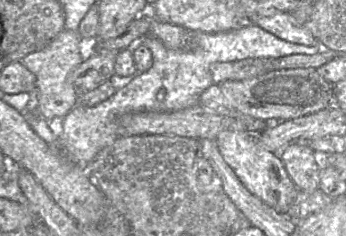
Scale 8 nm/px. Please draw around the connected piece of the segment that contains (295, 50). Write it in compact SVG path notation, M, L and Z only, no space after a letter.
M254 24L243 25L236 29L219 33L192 30L190 32L189 47L185 50L169 49L159 39L150 34L134 40L133 45L143 43L150 49L153 55L152 66L145 72L135 74L127 85L117 89L111 97L100 104L93 107L74 106L61 121L58 146L64 153L81 166L87 167L101 150L110 146L119 138L115 133L115 120L117 116L139 111L175 112L198 105L201 94L213 85L210 66L215 62L233 62L249 58L280 58L293 54L314 55L323 50L321 45L306 46L282 40Z

